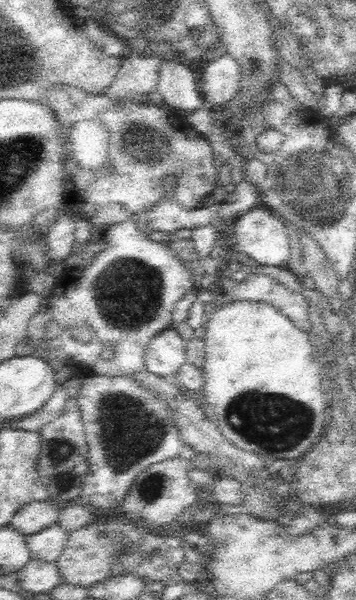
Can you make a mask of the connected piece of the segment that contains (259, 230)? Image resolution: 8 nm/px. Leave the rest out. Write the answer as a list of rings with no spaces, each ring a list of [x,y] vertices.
[[[251,208],[244,212],[241,216],[234,219],[232,232],[234,234],[234,242],[229,251],[229,255],[235,252],[243,252],[251,257],[257,264],[265,264],[265,266],[286,266],[292,256],[295,254],[295,242],[293,232],[285,230],[285,224],[271,216],[267,210],[261,208]]]

